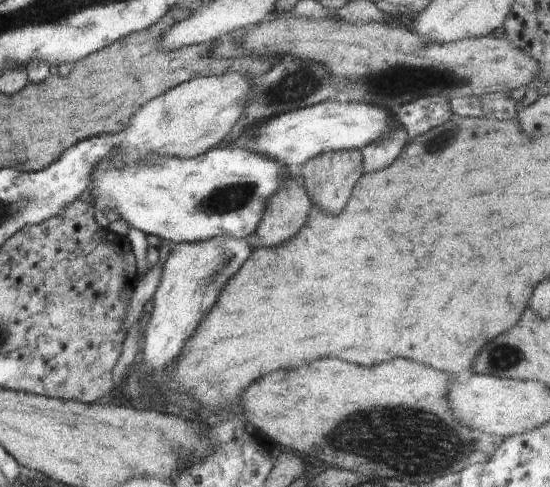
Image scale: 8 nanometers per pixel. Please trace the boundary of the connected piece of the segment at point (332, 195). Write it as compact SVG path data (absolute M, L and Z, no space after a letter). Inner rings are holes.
M339 150L339 152L323 152L308 160L300 169L299 175L303 179L305 190L314 206L327 214L339 214L347 204L351 190L361 174L363 174L363 154L361 150Z

